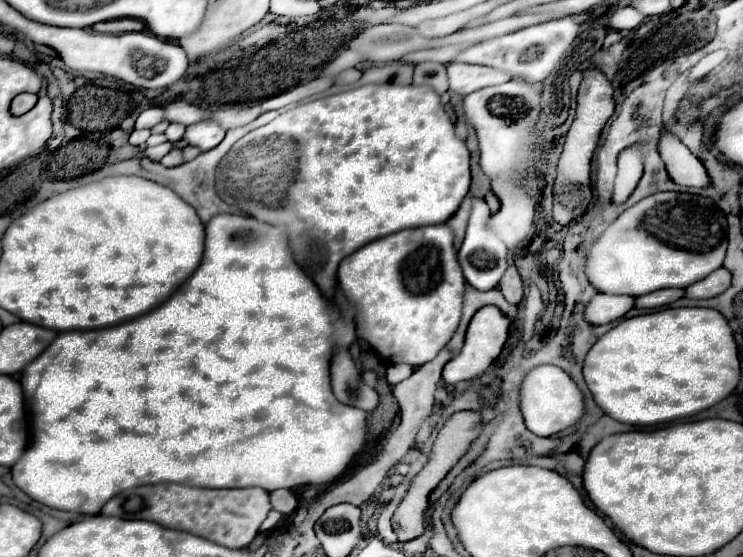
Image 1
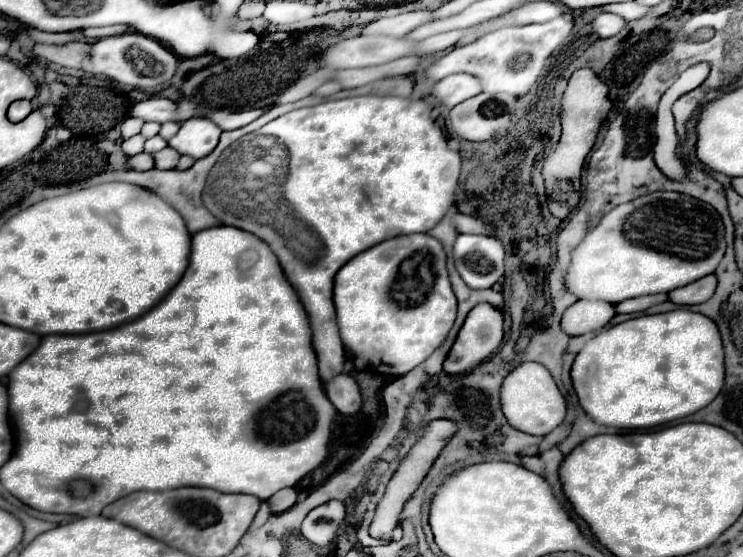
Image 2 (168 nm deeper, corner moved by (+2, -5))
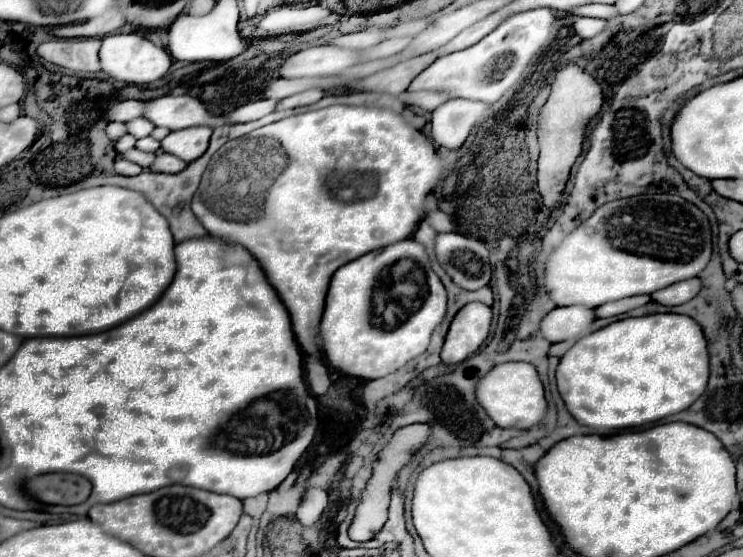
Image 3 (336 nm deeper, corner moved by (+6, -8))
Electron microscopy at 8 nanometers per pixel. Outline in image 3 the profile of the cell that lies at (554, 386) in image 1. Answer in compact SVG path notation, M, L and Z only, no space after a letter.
M507 362L495 366L485 380L477 386L477 400L481 400L481 406L489 412L489 418L499 428L517 428L517 430L529 430L547 414L547 400L545 390L539 380L539 374L533 364L527 362Z

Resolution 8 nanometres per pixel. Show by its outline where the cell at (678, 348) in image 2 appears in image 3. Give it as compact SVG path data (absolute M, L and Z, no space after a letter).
M689 316L623 318L583 336L557 366L557 388L573 418L591 428L637 428L687 410L709 382L703 328Z

